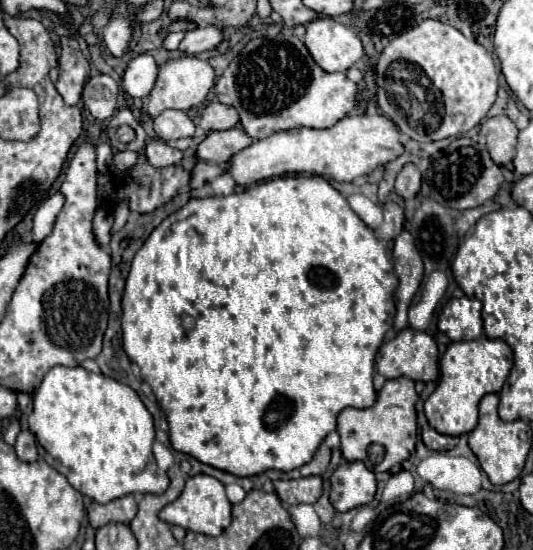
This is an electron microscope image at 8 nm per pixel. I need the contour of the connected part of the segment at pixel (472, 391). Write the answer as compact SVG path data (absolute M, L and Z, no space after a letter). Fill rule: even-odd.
M451 298L437 322L439 330L445 332L451 340L447 352L441 358L441 378L433 394L424 402L424 414L429 425L445 436L459 436L467 434L477 424L477 404L489 392L499 392L505 384L511 368L513 356L511 348L503 340L489 340L483 334L483 320L481 320L481 302L477 298Z

